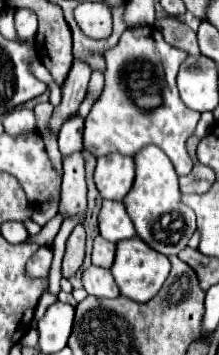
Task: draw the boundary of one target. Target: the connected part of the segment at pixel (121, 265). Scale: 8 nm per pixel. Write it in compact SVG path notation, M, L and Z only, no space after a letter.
M132 237L132 239L124 239L116 245L116 259L114 259L114 265L110 271L120 289L120 295L130 297L132 301L138 301L138 303L148 303L162 289L164 281L168 279L170 261L166 255L148 247L142 239Z

